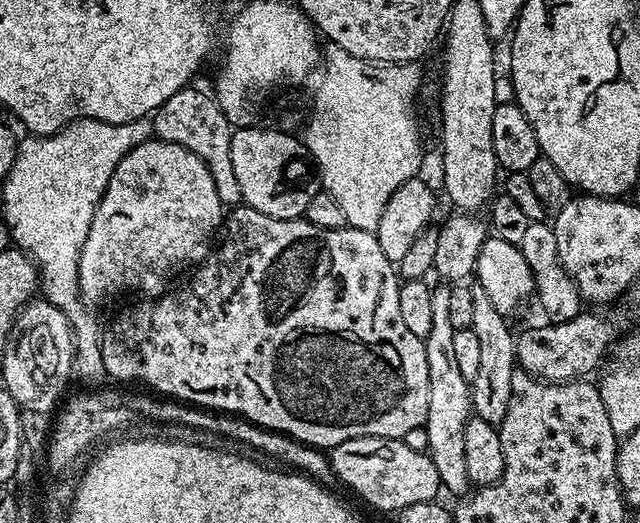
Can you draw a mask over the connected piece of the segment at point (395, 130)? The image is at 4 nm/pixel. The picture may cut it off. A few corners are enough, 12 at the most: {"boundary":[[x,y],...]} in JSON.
{"boundary":[[328,44],[306,145],[375,231],[420,171],[416,62]]}

